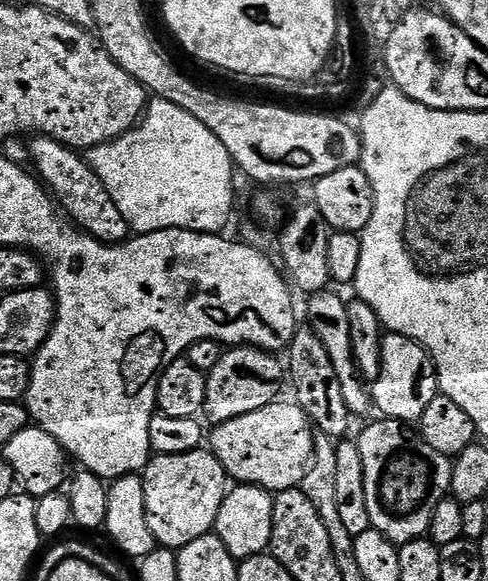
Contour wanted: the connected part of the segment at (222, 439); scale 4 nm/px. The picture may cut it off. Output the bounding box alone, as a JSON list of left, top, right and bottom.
[210,399,317,495]

